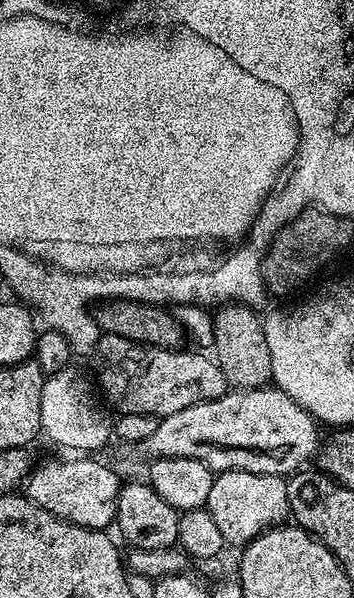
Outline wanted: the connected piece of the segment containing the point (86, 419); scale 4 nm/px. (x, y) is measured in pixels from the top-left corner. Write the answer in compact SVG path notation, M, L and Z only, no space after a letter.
M65 369L55 371L52 375L47 376L42 389L42 421L40 422L43 434L49 435L54 442L60 447L69 447L69 452L72 453L96 453L99 447L104 447L108 443L108 438L111 440L114 435L114 427L104 416L102 408L96 404L94 396L88 392L88 383L73 369Z

